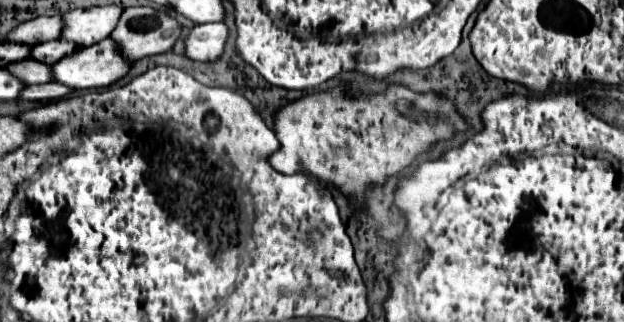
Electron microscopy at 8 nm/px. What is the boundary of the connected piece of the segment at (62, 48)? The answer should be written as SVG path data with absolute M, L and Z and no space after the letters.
M57 39L57 41L47 41L47 43L39 43L31 49L31 57L33 59L39 59L41 63L47 63L47 65L53 65L57 63L59 59L79 51L81 47L77 47L75 43L69 43L65 39Z

